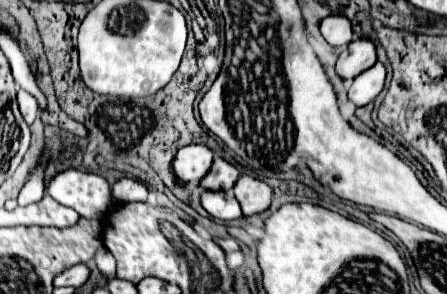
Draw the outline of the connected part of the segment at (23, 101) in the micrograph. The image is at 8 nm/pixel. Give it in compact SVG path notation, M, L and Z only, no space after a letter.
M20 89L20 91L18 91L18 105L20 105L20 113L22 113L24 121L26 121L28 125L32 125L34 119L40 115L38 101L36 101L30 93L26 93L24 89Z

